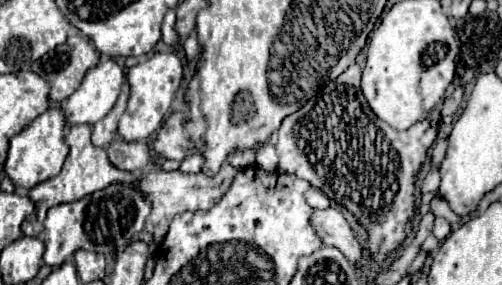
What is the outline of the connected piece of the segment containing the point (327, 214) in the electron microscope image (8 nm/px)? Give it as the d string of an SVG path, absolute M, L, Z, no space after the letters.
M336 207L326 209L326 211L316 209L316 213L312 215L312 225L314 225L316 233L320 233L324 245L340 249L340 253L352 263L354 269L360 265L362 245L358 243L348 221Z

